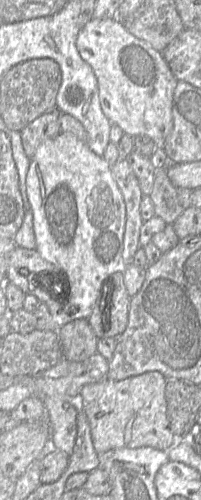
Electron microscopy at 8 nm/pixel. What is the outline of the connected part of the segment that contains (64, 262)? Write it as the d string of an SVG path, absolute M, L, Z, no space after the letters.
M61 132L59 133L59 135L57 135L54 138L51 139L47 139L45 140L36 150L35 155L30 159L30 166L29 166L29 170L27 173L27 177L26 177L26 190L27 190L27 195L31 204L31 208L33 211L33 227L34 227L34 233L35 233L35 237L36 237L36 244L37 244L37 251L39 252L39 254L47 261L51 262L52 264L54 264L58 270L64 274L64 281L65 281L65 287L66 287L66 294L63 298L57 299L56 303L55 303L55 307L58 310L57 314L51 313L55 323L56 323L56 327L57 329L61 328L63 325L65 325L66 323L72 321L72 320L76 320L76 319L88 319L92 312L93 309L95 307L96 301L98 299L98 297L101 295L101 291L103 290L103 287L105 289L105 298L104 298L104 302L106 302L106 294L107 294L107 288L108 288L108 283L109 280L111 278L111 275L117 271L121 271L124 273L124 271L126 270L126 267L128 265L125 264L124 260L123 260L123 245L124 245L124 232L125 232L125 224L126 224L126 205L125 205L125 201L124 201L124 197L123 194L115 180L115 177L113 175L112 172L112 166L103 158L103 156L99 156L97 155L94 151L92 151L89 146L86 144L86 142L79 140L76 136L74 136L71 133L68 132Z

